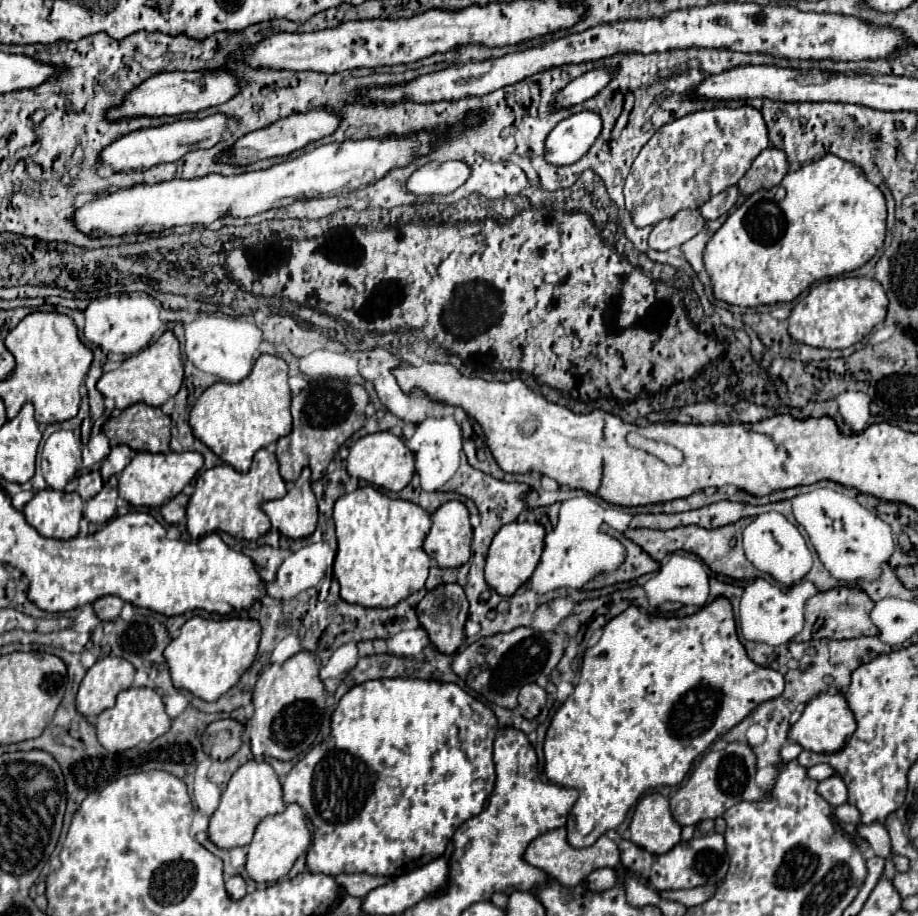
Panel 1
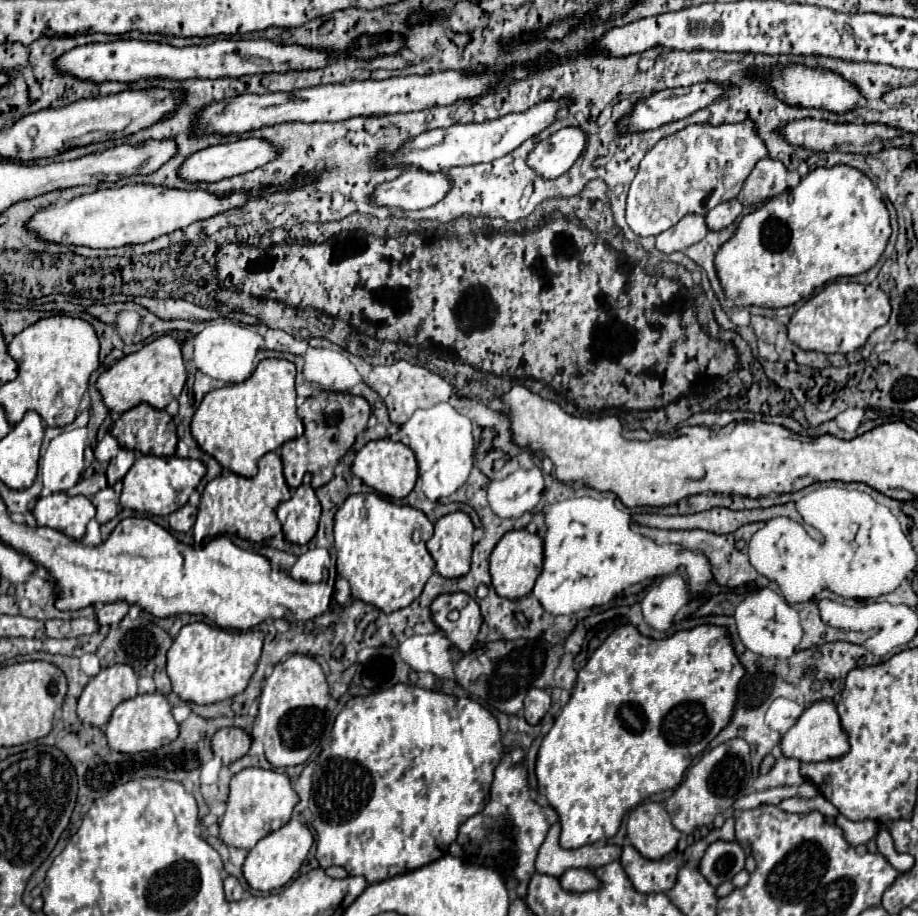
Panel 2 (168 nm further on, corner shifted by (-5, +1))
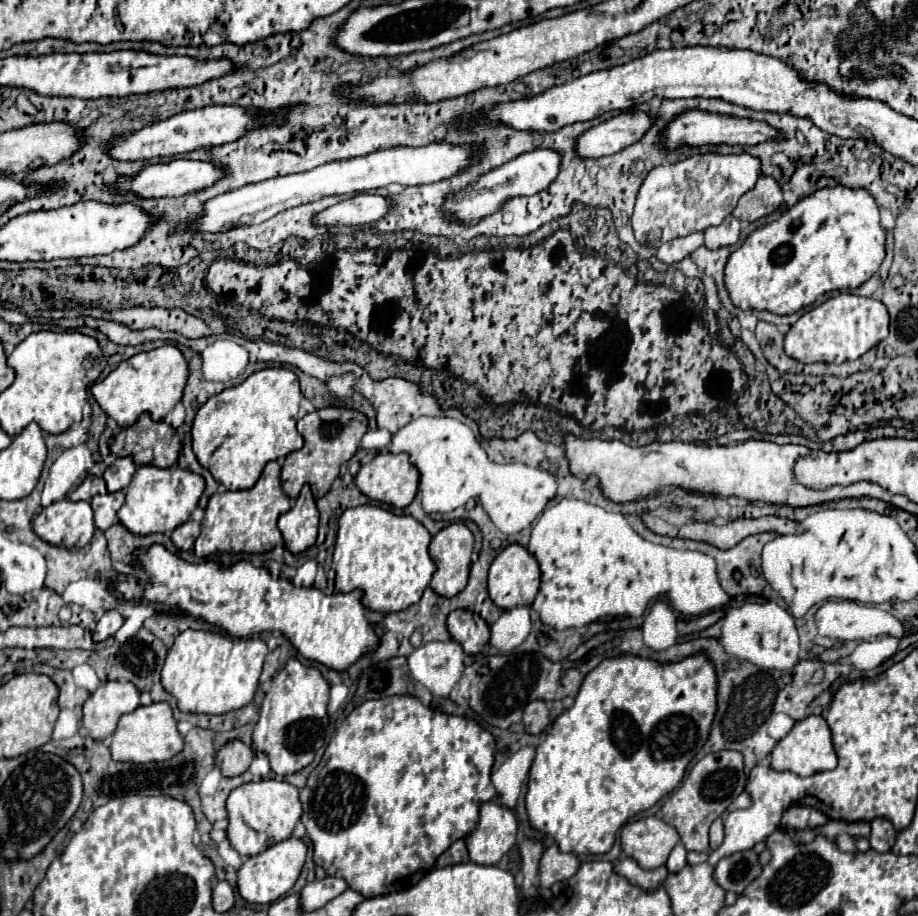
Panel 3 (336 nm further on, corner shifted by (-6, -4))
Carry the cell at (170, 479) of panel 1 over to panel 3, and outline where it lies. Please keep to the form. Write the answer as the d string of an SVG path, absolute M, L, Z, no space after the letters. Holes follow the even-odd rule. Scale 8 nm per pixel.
M141 465L137 467L127 487L127 501L117 511L117 517L121 525L125 525L131 533L137 535L173 531L175 527L179 527L189 519L191 511L199 503L203 489L205 489L205 479L189 469L179 469L177 465L167 469L155 465Z

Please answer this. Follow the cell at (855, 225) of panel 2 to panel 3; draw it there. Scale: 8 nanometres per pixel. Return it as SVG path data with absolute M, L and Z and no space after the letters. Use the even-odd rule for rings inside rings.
M843 185L817 189L797 205L783 211L779 219L757 227L745 243L731 253L725 265L725 287L735 307L791 315L815 303L821 295L837 289L853 289L871 279L885 259L885 229L879 223L879 205L867 189Z

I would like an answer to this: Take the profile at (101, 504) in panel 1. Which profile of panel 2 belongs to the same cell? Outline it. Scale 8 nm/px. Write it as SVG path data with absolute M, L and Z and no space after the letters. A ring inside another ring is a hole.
M112 486L96 492L92 496L92 504L96 506L96 520L100 524L106 524L108 520L112 520L118 514L118 510L120 510L120 506L118 506L118 492Z

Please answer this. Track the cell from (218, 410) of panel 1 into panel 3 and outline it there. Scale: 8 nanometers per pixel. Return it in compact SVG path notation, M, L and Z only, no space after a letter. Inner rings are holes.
M269 367L249 375L241 385L211 397L193 420L193 452L225 489L251 489L263 467L303 447L295 423L299 417L299 381L291 369Z

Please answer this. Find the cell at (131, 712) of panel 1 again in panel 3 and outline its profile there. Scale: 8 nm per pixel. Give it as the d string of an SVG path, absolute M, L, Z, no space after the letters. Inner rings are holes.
M151 703L147 707L141 705L135 711L121 715L111 743L111 755L115 757L115 761L131 761L131 763L167 761L181 749L183 749L183 737L177 731L177 723L167 703Z

